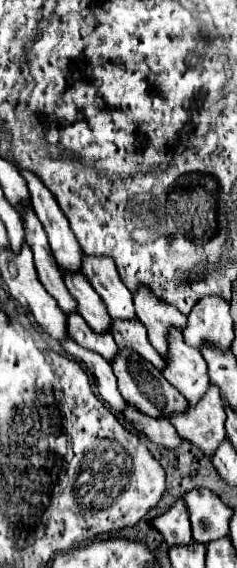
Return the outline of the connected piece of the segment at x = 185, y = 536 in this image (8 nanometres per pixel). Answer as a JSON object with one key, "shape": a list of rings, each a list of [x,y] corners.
{"shape":[[[179,499],[167,513],[157,517],[155,527],[161,531],[169,547],[189,545],[191,543],[191,523],[189,523],[189,511],[183,499]]]}

